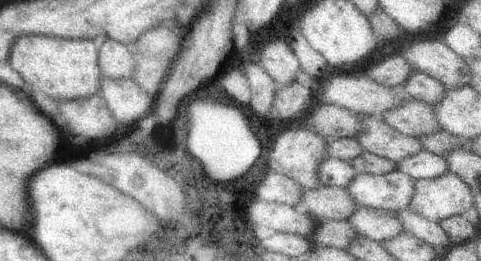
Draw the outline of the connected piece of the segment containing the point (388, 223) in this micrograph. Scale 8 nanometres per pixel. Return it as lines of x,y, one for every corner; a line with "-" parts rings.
359,206
359,210
349,218
349,224
357,230
357,236
365,236
379,244
393,240
401,232
405,232
397,212
385,212
363,206

